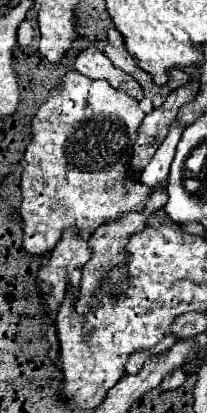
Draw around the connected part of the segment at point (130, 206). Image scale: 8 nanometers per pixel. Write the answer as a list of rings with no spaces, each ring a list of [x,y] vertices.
[[[69,71],[61,85],[51,91],[47,103],[33,119],[33,141],[25,151],[25,169],[21,175],[21,219],[23,219],[23,249],[29,255],[51,253],[61,239],[63,231],[75,229],[75,233],[93,233],[97,227],[117,221],[129,211],[143,211],[151,189],[137,183],[135,175],[129,175],[131,151],[137,139],[137,129],[145,113],[139,109],[139,101],[123,91],[115,91],[107,81],[89,79],[77,71]]]

